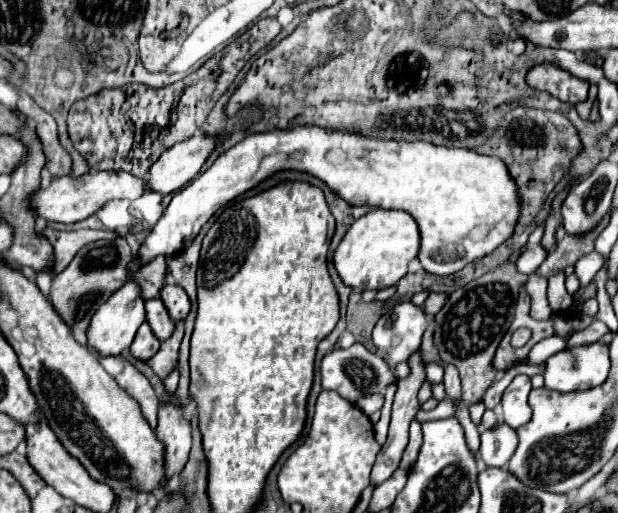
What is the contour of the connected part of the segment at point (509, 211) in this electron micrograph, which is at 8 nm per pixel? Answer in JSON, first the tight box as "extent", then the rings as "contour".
{"extent":[131,126,519,276],"contour":[[[297,126],[293,130],[271,130],[263,134],[249,134],[241,142],[237,142],[233,148],[219,154],[219,158],[201,172],[191,184],[181,188],[165,208],[159,222],[153,226],[153,230],[143,240],[137,256],[131,260],[131,274],[137,272],[147,260],[153,260],[155,256],[175,256],[195,240],[201,226],[229,200],[235,196],[247,192],[267,176],[275,174],[277,170],[291,168],[291,170],[303,170],[309,174],[315,174],[327,186],[339,194],[345,202],[351,206],[377,206],[377,208],[395,208],[409,212],[421,230],[421,250],[419,250],[419,262],[423,268],[437,276],[449,276],[465,268],[469,262],[475,262],[487,254],[491,254],[495,248],[499,248],[503,242],[507,242],[513,232],[519,212],[519,188],[515,188],[515,180],[511,180],[511,174],[507,174],[507,166],[503,160],[495,156],[483,156],[473,150],[463,148],[447,148],[447,146],[435,146],[429,142],[395,142],[395,140],[375,140],[351,132],[339,132],[339,130],[327,130],[319,126]]]}

